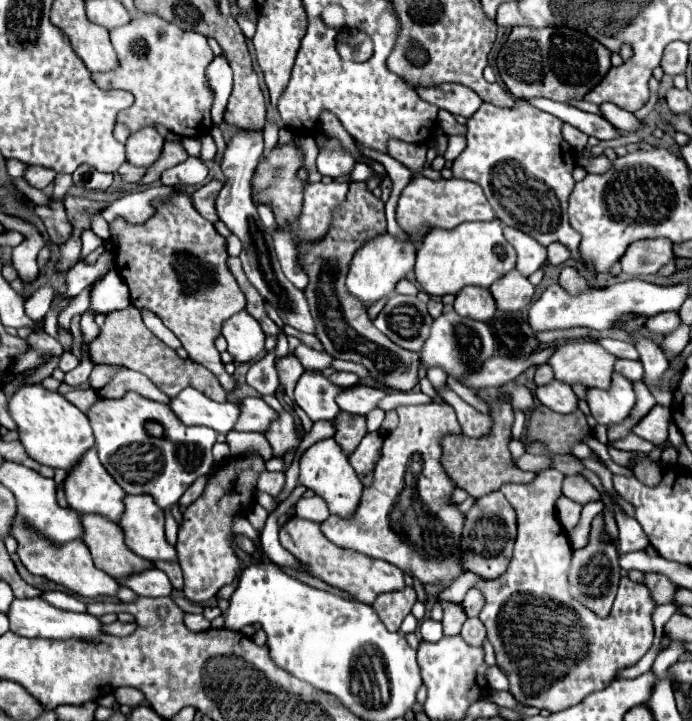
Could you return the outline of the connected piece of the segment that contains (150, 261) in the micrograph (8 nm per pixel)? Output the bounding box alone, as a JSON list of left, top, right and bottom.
[110,194,246,390]

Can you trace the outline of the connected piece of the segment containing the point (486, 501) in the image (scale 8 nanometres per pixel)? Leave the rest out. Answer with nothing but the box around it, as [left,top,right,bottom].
[464,492,516,580]

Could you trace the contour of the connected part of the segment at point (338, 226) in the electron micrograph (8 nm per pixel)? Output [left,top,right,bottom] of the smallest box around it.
[300,182,420,392]

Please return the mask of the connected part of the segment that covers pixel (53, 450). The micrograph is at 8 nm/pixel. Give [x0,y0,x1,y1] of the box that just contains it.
[8,384,96,468]

